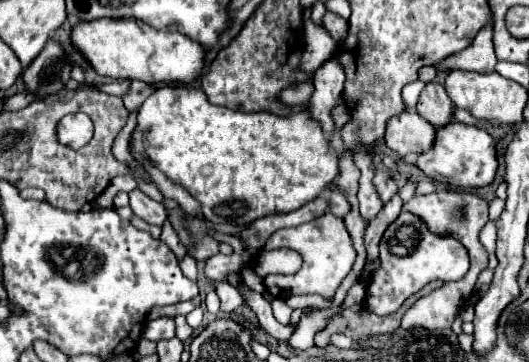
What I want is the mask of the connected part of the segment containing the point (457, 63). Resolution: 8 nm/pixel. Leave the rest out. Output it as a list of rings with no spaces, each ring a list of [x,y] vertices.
[[[488,21],[476,35],[474,43],[456,55],[450,55],[448,59],[440,61],[436,67],[438,71],[452,71],[452,69],[468,69],[468,71],[482,71],[492,73],[496,65],[496,55],[492,47],[492,27],[494,23]]]

